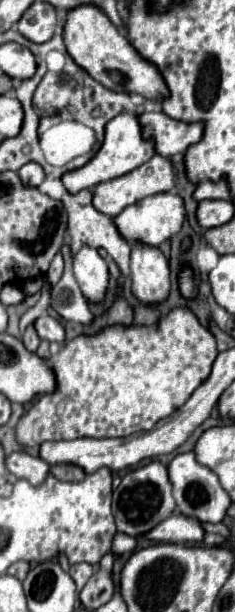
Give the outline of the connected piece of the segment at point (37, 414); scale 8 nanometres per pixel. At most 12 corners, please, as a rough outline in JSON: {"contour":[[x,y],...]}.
{"contour":[[188,308],[80,334],[22,446],[150,430],[210,376]]}

